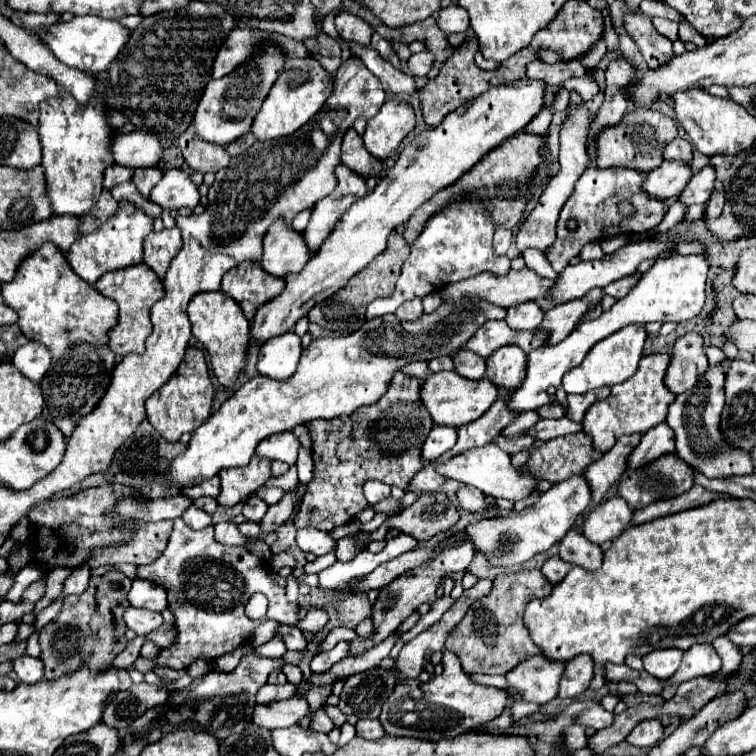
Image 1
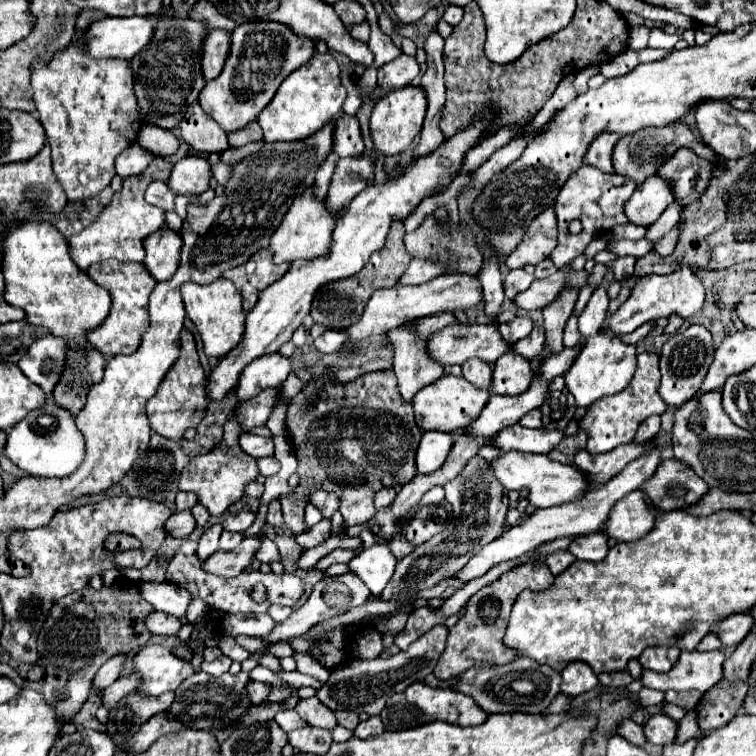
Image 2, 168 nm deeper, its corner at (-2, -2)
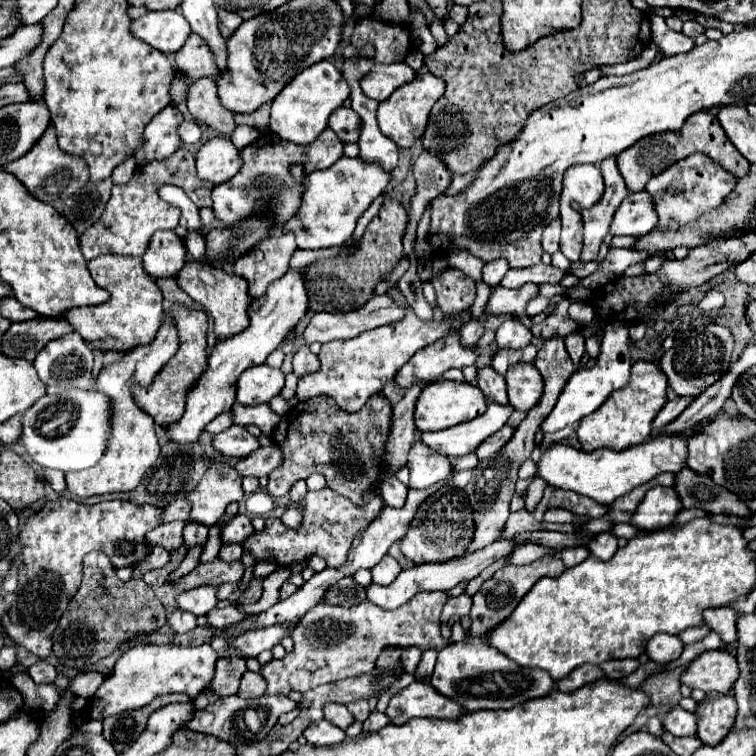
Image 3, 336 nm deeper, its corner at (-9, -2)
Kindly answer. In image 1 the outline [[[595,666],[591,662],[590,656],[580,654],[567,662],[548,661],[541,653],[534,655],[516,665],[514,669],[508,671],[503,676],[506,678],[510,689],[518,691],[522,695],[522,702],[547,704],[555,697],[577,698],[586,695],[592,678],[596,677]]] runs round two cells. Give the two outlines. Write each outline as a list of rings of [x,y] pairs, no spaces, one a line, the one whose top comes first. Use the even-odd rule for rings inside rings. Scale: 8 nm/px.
[[[541,653],[516,665],[503,676],[510,689],[522,695],[522,702],[547,704],[558,696],[565,662],[548,661]]]
[[[580,654],[565,662],[565,671],[559,682],[558,696],[577,698],[586,695],[592,678],[596,677],[590,656]]]

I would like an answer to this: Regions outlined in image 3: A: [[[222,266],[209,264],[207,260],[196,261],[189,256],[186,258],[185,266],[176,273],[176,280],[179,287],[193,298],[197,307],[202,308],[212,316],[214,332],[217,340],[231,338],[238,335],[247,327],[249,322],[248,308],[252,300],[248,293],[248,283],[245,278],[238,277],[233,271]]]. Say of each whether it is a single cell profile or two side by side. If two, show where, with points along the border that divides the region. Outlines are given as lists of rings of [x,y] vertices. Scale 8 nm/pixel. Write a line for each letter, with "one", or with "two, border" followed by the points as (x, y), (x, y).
A: one

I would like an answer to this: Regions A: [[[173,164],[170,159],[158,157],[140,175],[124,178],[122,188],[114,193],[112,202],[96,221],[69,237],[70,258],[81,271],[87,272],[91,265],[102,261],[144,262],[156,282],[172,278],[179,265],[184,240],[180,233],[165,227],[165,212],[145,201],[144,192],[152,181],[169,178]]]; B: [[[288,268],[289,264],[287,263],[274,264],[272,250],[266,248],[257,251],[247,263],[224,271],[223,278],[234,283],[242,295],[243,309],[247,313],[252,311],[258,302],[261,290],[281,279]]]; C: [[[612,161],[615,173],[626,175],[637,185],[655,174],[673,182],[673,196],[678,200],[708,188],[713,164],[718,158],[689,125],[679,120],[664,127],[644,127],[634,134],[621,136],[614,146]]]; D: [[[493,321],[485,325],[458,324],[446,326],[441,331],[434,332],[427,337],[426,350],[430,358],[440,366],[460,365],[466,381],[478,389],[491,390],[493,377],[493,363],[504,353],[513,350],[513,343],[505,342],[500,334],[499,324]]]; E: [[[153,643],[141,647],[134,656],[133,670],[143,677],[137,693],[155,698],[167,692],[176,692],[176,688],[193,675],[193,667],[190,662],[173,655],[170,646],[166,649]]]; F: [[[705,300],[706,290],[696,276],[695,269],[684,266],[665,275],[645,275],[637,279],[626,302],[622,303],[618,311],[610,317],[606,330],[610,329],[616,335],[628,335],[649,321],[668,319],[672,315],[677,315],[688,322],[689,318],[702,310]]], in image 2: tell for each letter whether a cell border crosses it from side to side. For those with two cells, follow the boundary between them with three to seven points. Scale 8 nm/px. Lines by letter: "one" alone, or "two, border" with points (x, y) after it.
A: two, border (164, 227), (154, 230), (143, 241), (143, 261)
B: one
C: two, border (713, 163), (707, 158), (701, 157), (691, 148), (680, 146), (657, 169), (657, 173)
D: two, border (460, 365), (472, 357), (479, 358), (491, 365)
E: one
F: one

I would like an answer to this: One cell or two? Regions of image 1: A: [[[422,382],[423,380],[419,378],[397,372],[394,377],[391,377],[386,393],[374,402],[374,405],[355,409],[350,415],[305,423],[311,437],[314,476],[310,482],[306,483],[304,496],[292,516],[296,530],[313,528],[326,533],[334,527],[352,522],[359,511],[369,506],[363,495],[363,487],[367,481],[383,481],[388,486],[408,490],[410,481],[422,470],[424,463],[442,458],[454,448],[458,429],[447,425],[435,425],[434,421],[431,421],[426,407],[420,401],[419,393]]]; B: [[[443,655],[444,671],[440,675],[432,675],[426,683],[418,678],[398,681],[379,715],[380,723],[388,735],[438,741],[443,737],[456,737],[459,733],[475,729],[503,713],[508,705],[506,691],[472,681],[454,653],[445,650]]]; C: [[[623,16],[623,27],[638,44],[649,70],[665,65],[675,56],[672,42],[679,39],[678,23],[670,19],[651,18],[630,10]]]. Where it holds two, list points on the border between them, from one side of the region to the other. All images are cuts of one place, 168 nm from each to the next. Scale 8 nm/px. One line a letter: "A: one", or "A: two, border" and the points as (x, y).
A: two, border (434, 424), (422, 442), (420, 449), (420, 459), (423, 463)
B: one
C: two, border (652, 18), (653, 26), (671, 42)

